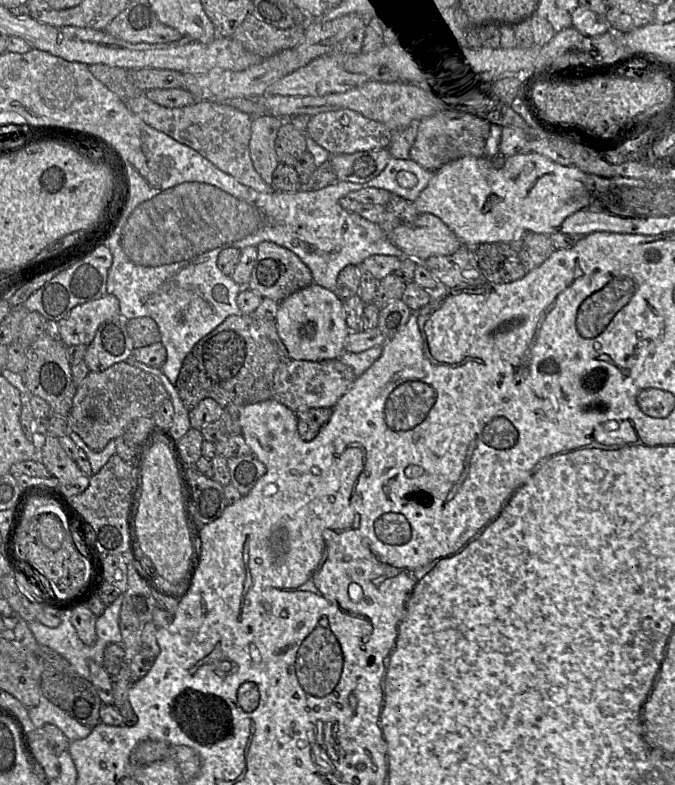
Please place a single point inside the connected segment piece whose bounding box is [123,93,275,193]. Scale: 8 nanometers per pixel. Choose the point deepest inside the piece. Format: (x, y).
(220, 133)

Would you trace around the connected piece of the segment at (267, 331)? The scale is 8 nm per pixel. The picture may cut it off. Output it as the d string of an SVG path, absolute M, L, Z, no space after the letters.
M252 314L231 315L203 337L186 355L174 386L188 411L203 399L211 398L225 412L237 412L246 405L272 399L274 374L279 364L287 358L287 350L278 335L275 320L260 320Z

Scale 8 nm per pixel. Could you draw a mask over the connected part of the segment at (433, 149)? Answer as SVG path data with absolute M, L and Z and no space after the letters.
M440 110L418 122L409 159L434 173L447 163L466 156L484 157L491 123L462 110Z

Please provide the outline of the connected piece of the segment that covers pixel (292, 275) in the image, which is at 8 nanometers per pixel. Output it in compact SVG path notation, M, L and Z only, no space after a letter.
M274 242L257 245L257 260L247 288L278 302L313 283L309 267L291 250Z

